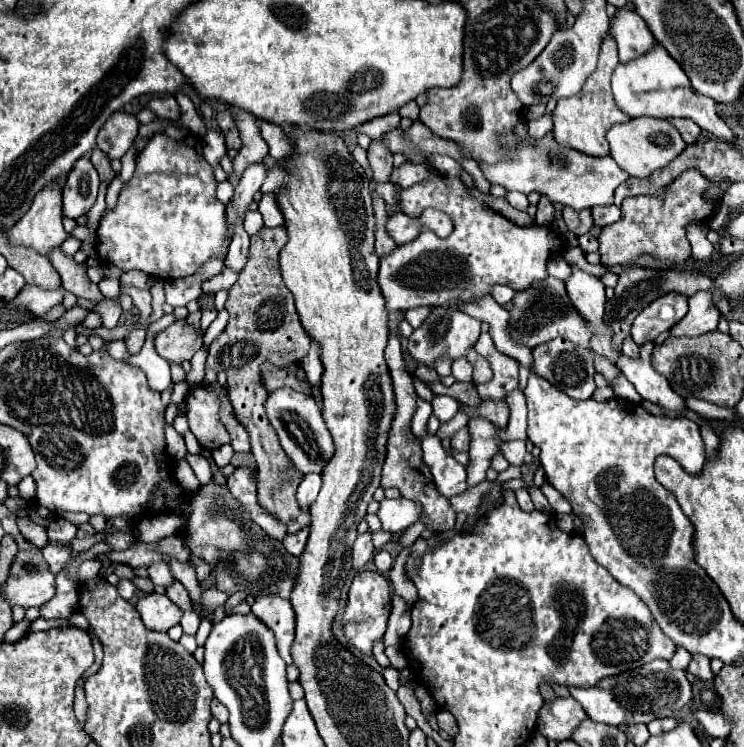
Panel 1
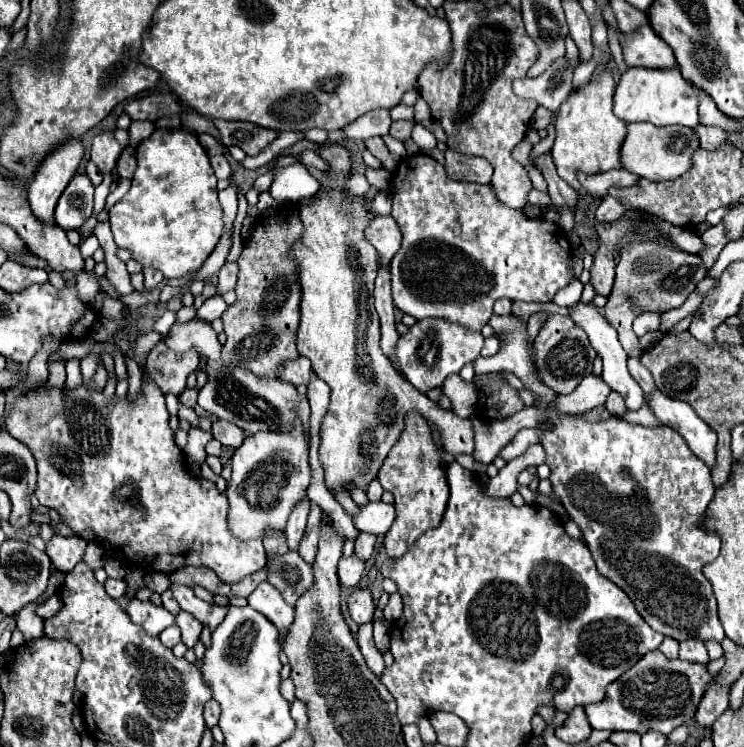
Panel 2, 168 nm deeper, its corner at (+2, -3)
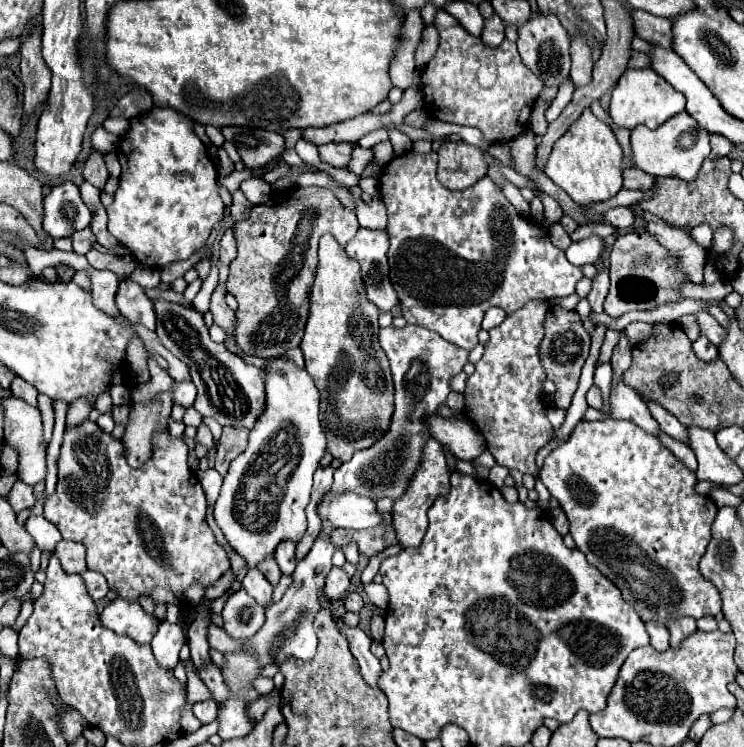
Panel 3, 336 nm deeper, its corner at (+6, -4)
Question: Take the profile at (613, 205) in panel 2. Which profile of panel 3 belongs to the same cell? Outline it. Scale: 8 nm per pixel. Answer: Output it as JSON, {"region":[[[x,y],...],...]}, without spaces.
{"region":[[[618,206],[618,208],[608,210],[604,214],[604,218],[616,228],[630,228],[634,224],[634,212],[632,212],[632,208],[626,208],[626,206]]]}

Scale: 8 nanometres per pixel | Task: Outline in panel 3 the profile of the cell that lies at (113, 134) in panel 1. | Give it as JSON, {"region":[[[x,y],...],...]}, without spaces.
{"region":[[[92,152],[82,168],[82,178],[86,182],[90,182],[92,186],[96,186],[98,190],[104,188],[106,180],[108,180],[108,170],[104,166],[104,160],[102,160],[102,154],[100,152]]]}

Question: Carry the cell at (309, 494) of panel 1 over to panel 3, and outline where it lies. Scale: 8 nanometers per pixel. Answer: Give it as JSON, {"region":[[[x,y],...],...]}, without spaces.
{"region":[[[282,542],[278,548],[276,548],[276,562],[282,570],[282,574],[292,574],[294,568],[296,568],[296,558],[294,558],[294,542]]]}

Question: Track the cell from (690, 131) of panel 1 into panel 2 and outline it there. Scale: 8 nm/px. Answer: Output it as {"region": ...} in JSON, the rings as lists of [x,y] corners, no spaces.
{"region":[[[698,125],[694,131],[698,135],[700,147],[704,147],[704,149],[716,149],[716,147],[720,147],[720,143],[726,141],[726,131],[720,129],[720,127]]]}

